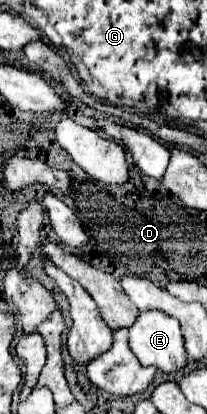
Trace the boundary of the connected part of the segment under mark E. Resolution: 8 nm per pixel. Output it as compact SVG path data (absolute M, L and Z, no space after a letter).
M160 310L140 312L136 324L130 328L130 348L132 348L134 356L140 360L142 366L154 366L154 368L158 368L166 374L184 368L186 362L188 362L188 354L184 350L184 336L180 332L180 324L174 318L160 312Z

